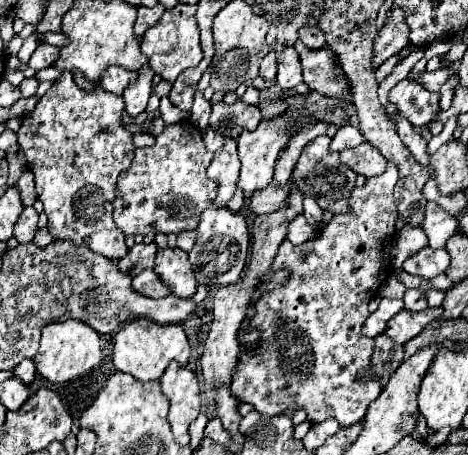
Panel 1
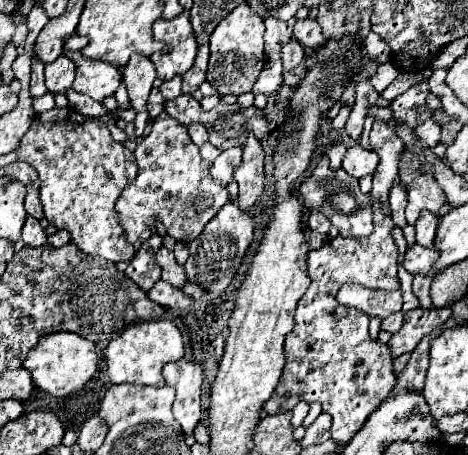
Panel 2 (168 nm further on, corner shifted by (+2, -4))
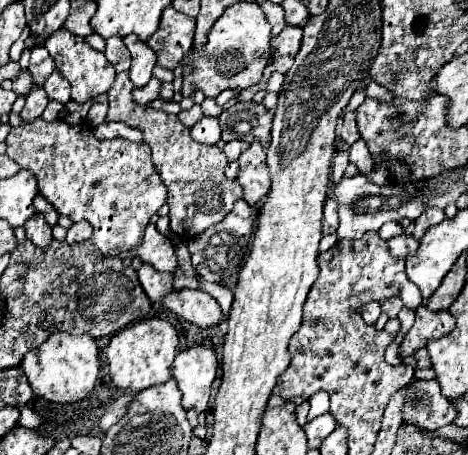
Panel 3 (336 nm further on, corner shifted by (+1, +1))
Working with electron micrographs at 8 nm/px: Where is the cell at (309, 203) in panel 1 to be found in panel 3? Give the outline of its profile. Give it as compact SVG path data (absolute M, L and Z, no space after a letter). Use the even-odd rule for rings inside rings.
M334 198L326 200L324 206L324 222L322 222L322 234L332 234L338 228L338 202L334 202Z

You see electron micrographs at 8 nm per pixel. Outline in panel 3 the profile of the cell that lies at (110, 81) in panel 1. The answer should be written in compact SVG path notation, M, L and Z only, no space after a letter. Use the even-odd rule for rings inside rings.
M58 30L44 42L44 46L50 52L50 56L54 58L60 74L70 82L72 100L84 104L88 100L94 100L100 94L106 94L110 90L110 86L114 84L114 76L116 76L114 66L106 60L106 56L102 52L94 50L82 36L72 36L68 30Z

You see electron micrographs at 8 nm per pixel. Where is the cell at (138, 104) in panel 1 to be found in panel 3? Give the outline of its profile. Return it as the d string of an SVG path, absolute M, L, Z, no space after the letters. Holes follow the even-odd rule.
M128 34L124 38L126 48L132 54L132 68L130 68L130 80L136 88L142 88L148 84L148 80L152 78L152 68L156 66L156 54L154 50L142 42L136 34Z

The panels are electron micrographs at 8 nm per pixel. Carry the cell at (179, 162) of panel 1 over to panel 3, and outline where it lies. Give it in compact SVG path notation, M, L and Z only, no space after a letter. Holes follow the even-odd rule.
M128 72L116 74L116 82L108 90L110 108L106 112L106 122L124 122L144 134L144 142L152 148L152 162L168 188L170 228L180 238L194 238L230 214L234 202L242 198L242 186L224 176L228 158L216 144L208 146L194 142L190 130L178 120L178 116L136 104L132 100L132 90L134 84L130 82Z

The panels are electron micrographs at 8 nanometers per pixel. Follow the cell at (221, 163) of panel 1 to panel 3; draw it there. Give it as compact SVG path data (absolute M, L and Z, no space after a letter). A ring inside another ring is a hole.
M232 140L232 142L226 142L224 146L224 154L228 156L228 160L238 160L238 156L248 148L248 144L244 140Z

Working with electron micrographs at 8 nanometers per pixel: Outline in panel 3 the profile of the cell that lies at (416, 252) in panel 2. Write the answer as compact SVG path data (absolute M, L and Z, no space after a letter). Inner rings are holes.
M400 234L400 236L394 236L388 240L388 250L390 254L394 254L396 258L406 258L408 254L416 252L418 248L418 240L414 236L406 236L406 234Z

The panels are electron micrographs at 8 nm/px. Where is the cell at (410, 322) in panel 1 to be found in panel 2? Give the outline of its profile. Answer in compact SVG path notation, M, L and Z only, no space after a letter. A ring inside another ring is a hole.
M431 307L431 309L411 309L405 313L403 327L391 335L389 347L393 357L399 357L403 353L411 353L413 347L429 335L435 327L443 325L451 317L449 307Z

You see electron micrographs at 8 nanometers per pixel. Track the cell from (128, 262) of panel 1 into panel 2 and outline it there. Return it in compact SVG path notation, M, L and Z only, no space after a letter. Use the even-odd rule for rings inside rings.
M152 232L151 237L139 247L137 255L129 261L129 267L125 269L125 275L133 279L143 291L149 291L155 281L161 277L161 269L157 267L155 253L161 247L161 237L157 232Z

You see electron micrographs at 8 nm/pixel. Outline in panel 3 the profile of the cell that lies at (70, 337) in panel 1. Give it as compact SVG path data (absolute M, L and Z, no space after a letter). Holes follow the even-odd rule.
M66 332L52 334L38 350L30 350L20 368L24 370L34 394L48 402L70 404L84 400L96 386L100 360L96 340L90 336L72 336Z

